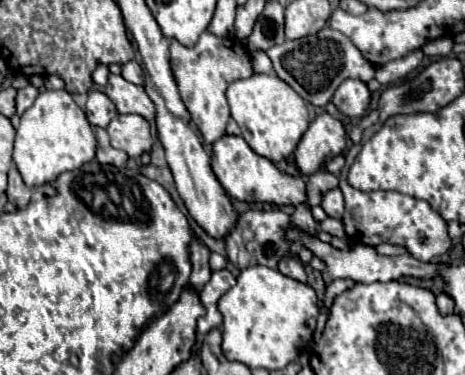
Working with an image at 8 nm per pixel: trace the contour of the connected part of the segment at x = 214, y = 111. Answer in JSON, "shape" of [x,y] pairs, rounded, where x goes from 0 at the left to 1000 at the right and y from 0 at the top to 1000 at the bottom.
{"shape":[[[437,85],[419,123],[402,128],[381,107],[363,123],[368,139],[368,181],[376,197],[376,219],[385,229],[385,251],[411,299],[415,325],[424,331],[428,352],[437,357],[445,384],[458,384],[467,368],[484,357],[488,320],[492,320],[492,277],[484,261],[484,240],[497,219],[523,213],[544,203],[540,155],[523,112],[505,101],[471,101],[454,85]]]}

